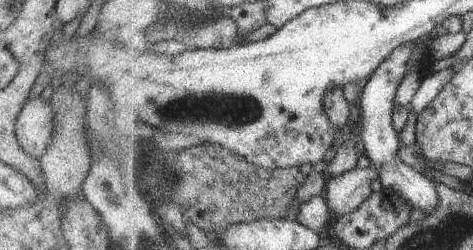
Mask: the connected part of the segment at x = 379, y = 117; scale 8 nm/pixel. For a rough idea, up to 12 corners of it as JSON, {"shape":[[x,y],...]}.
{"shape":[[416,45],[367,81],[358,136],[385,188],[430,213],[436,184],[402,160],[394,116]]}

